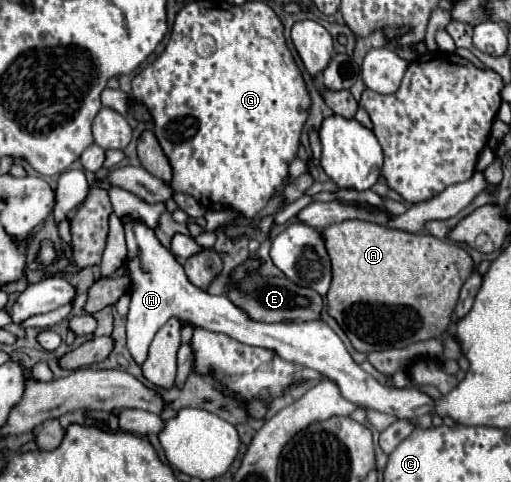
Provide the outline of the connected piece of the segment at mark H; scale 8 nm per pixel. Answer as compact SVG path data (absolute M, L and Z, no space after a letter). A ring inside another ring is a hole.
M122 217L122 225L126 233L126 245L128 245L126 265L128 265L128 277L130 277L130 311L126 319L126 335L128 335L128 349L138 365L146 361L146 349L154 339L154 333L170 317L184 317L184 321L190 321L198 327L226 333L228 337L246 345L272 349L290 363L300 363L304 367L320 371L322 375L338 383L342 395L348 401L360 407L388 413L400 419L416 419L426 413L432 413L434 399L422 393L416 385L386 387L386 385L380 385L372 375L362 371L362 367L346 351L340 337L324 321L306 321L306 323L254 321L240 307L236 307L226 295L220 295L220 297L210 295L204 289L192 285L184 273L184 267L158 241L154 229L130 217Z

